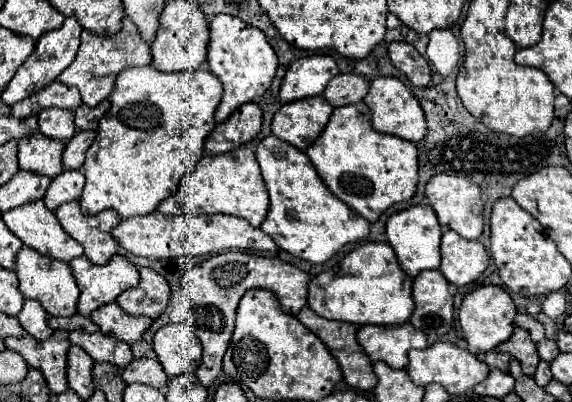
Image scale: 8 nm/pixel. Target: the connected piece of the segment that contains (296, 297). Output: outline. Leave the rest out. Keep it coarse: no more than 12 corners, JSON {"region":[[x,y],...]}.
{"region":[[222,252],[180,284],[200,382],[222,372],[238,302],[272,290],[296,316],[310,276],[278,256]]}

